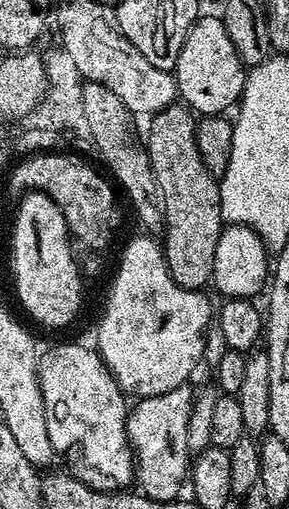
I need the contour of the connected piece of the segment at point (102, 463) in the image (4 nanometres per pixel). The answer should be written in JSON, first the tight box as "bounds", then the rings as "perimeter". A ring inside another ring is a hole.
{"bounds":[38,345,135,491],"perimeter":[[[57,345],[54,349],[44,350],[40,354],[38,379],[43,395],[43,407],[47,411],[47,435],[51,435],[53,450],[65,449],[66,455],[69,456],[68,468],[84,485],[102,491],[128,490],[135,481],[135,466],[133,448],[129,445],[125,426],[127,397],[96,348],[89,346],[88,349],[85,345]]]}

